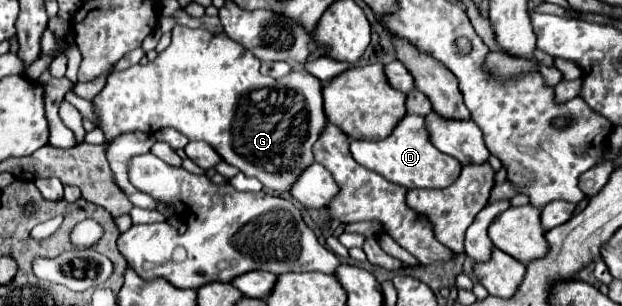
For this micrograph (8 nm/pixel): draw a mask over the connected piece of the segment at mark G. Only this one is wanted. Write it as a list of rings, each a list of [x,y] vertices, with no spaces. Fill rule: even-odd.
[[[176,25],[168,49],[148,65],[112,71],[106,79],[106,87],[92,103],[102,119],[102,131],[108,141],[126,131],[156,133],[172,127],[190,141],[206,141],[228,165],[238,167],[248,177],[260,179],[264,187],[276,193],[290,193],[296,177],[314,163],[312,145],[320,139],[328,123],[322,109],[322,83],[306,71],[292,71],[282,79],[272,79],[260,75],[258,69],[260,61],[240,43],[228,39],[226,33],[210,35],[202,29]]]

